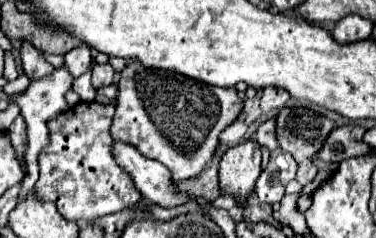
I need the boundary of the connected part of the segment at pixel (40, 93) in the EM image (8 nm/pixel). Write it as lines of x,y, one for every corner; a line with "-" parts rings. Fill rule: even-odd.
58,68
54,70
52,74
48,74
46,78
42,80
34,80
28,90
20,96
16,96
16,104
20,106
20,114
24,116
26,124
28,124
28,150
26,150
26,164
28,164
28,172
26,172
26,178
22,182
22,192
20,192
20,200
28,194
28,190
36,184
38,180
38,154
40,150
46,146
48,142
48,128
46,128
46,122
54,116
58,116
62,110
66,110
66,100
64,100
64,94
68,90
72,90
72,84
74,84
74,76
66,70
66,68

